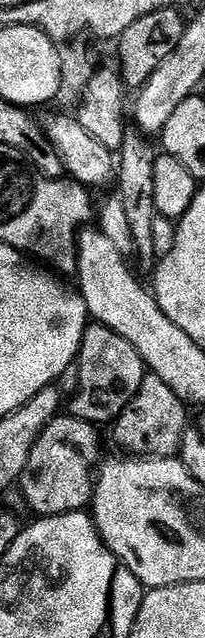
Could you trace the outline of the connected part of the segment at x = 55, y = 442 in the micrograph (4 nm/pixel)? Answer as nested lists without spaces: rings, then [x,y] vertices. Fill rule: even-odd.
[[[58,416],[42,432],[37,440],[30,460],[24,469],[24,475],[20,477],[18,490],[24,493],[28,506],[33,510],[33,515],[53,518],[59,514],[74,514],[84,512],[92,505],[94,493],[94,479],[98,473],[98,467],[102,461],[100,454],[100,434],[93,423],[73,418],[71,416]]]

